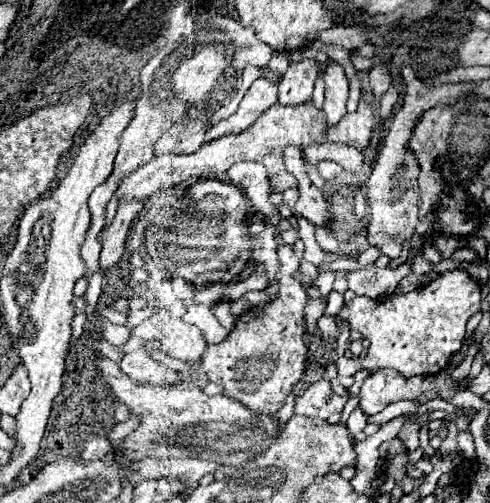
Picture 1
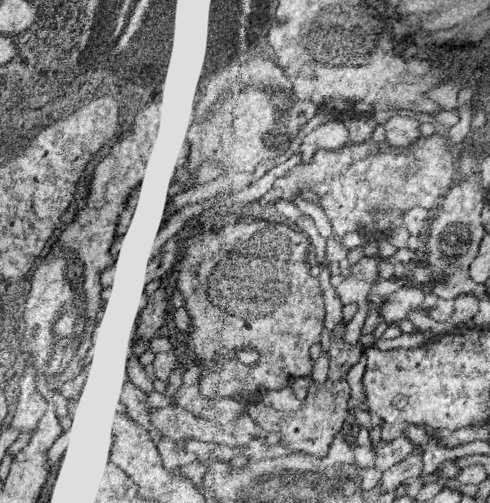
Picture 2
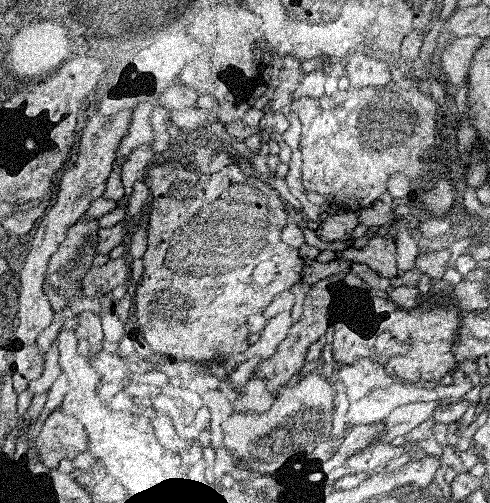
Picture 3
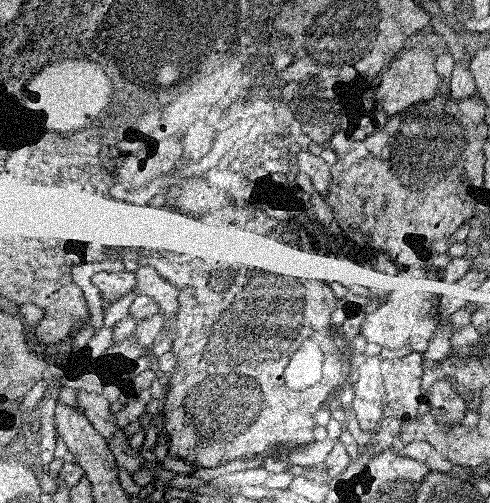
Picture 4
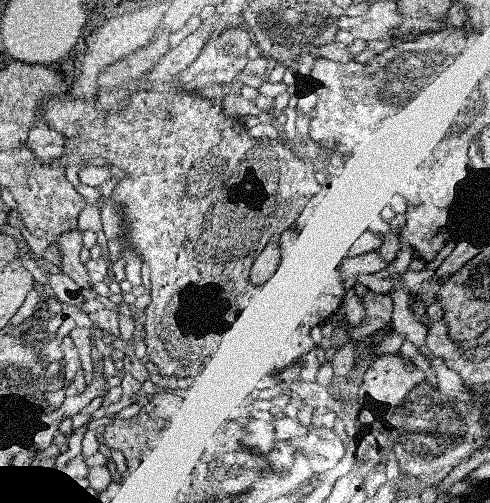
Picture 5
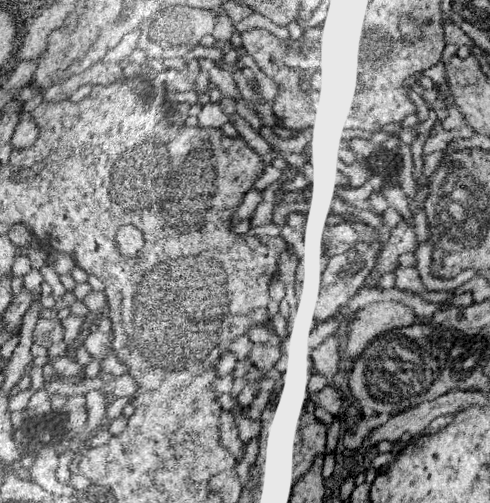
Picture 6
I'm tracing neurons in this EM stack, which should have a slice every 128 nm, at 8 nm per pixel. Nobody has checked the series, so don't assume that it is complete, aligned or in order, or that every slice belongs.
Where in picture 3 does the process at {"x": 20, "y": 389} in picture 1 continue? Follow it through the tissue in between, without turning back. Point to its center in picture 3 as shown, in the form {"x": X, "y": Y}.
{"x": 85, "y": 183}

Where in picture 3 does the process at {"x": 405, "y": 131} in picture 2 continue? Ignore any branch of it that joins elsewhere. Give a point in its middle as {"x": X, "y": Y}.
{"x": 359, "y": 71}

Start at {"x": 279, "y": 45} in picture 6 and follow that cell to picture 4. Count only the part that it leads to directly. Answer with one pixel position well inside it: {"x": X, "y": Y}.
{"x": 395, "y": 192}

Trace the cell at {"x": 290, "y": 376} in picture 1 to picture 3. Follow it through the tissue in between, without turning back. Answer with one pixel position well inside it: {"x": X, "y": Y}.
{"x": 292, "y": 354}

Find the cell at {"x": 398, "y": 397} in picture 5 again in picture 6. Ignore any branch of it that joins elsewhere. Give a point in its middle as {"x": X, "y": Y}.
{"x": 370, "y": 322}

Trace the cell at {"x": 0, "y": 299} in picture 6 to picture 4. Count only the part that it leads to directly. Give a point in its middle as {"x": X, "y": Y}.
{"x": 93, "y": 452}

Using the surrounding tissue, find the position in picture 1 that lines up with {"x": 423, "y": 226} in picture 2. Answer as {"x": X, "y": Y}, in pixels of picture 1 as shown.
{"x": 370, "y": 167}

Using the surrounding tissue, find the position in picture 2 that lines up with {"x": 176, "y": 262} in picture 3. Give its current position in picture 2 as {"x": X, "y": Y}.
{"x": 210, "y": 306}

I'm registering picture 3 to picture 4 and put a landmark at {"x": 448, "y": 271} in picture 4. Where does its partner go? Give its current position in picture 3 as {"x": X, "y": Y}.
{"x": 417, "y": 217}

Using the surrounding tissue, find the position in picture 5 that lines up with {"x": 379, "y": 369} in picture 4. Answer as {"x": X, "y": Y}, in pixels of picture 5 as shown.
{"x": 375, "y": 292}

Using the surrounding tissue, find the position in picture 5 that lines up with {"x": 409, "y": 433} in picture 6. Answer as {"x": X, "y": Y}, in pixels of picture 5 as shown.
{"x": 434, "y": 485}

